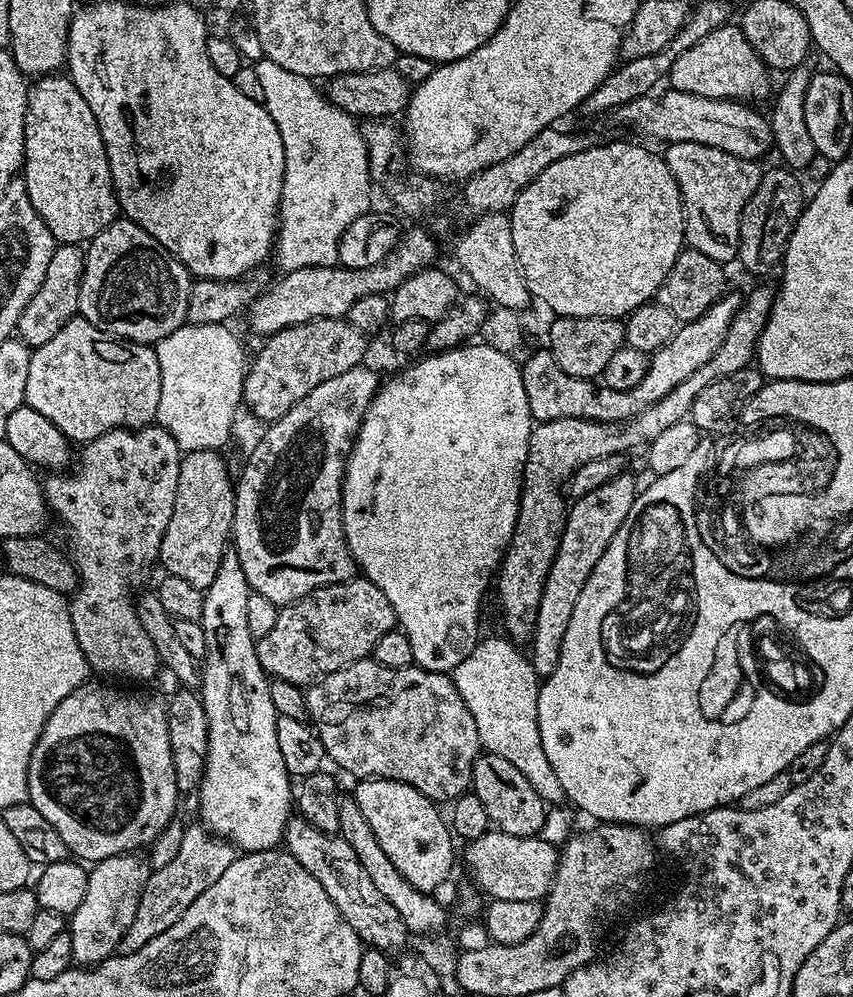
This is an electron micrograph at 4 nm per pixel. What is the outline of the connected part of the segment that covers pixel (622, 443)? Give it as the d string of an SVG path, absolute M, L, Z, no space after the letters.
M754 289L743 299L730 330L726 332L722 346L718 346L718 354L714 354L714 358L710 358L706 366L690 374L686 382L674 386L674 390L670 390L666 398L652 404L645 412L640 412L632 419L619 424L603 424L597 420L558 418L545 420L533 427L526 450L518 522L514 526L514 534L510 538L503 560L500 561L498 575L494 580L495 591L496 588L500 591L500 616L504 619L505 628L503 631L513 644L524 646L532 638L538 602L542 598L542 590L546 586L546 578L550 574L552 559L556 557L560 535L564 529L566 496L562 489L566 482L580 466L585 466L586 462L615 452L627 453L630 448L636 448L639 444L640 447L647 446L654 438L658 438L658 434L662 434L662 430L674 426L674 422L685 419L691 413L694 398L698 398L698 393L707 384L714 382L719 376L734 374L749 367L756 355L756 344L772 312L773 299L773 289Z

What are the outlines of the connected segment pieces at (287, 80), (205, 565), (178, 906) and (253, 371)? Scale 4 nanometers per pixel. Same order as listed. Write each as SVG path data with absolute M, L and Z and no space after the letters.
M257 60L254 67L262 85L263 105L274 118L274 126L282 134L282 150L286 150L274 260L276 256L281 273L331 268L338 261L338 242L350 222L373 207L374 173L368 167L364 128L356 125L357 117L331 104L312 85L313 77L294 74L278 62Z
M210 450L183 453L174 514L170 514L158 557L167 575L183 578L190 586L198 586L201 590L214 582L218 562L222 562L222 554L229 547L232 535L236 489L233 473L232 476L228 473L228 464L220 455L219 451Z
M197 826L185 827L182 846L178 846L178 855L171 862L166 862L166 866L155 869L149 875L146 886L142 890L142 898L138 902L138 914L134 914L134 922L130 922L130 930L122 938L119 951L137 952L146 946L158 934L170 930L182 914L202 894L202 890L210 890L214 882L230 867L230 862L234 862L238 855L238 849L235 844L224 840L221 836L214 836L207 828Z
M347 319L311 320L298 326L284 328L267 337L256 357L251 357L244 374L245 409L249 408L258 419L271 422L282 418L314 386L346 374L346 370L359 368L365 363L364 351L368 348L369 337L359 332Z

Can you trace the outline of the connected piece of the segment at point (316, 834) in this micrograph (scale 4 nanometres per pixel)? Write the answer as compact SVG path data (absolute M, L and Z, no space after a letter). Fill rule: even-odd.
M292 818L284 831L283 843L286 851L298 858L298 862L302 862L302 866L306 866L306 870L318 878L318 882L322 882L322 890L330 894L330 902L338 906L342 918L350 922L365 945L380 948L389 954L407 945L404 943L410 939L410 933L406 922L402 922L402 914L398 914L398 910L394 910L394 906L390 906L390 902L378 894L378 886L374 886L374 882L370 882L370 874L362 870L358 854L354 854L354 850L339 834L331 836L310 826L310 822Z

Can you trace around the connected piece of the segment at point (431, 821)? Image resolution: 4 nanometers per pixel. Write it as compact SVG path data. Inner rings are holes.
M364 778L354 793L358 810L370 822L378 846L386 850L386 858L398 866L398 874L418 890L429 894L444 884L444 879L452 872L452 859L457 859L458 852L452 849L454 833L449 821L439 812L437 801L426 798L414 786L397 780L374 780Z

